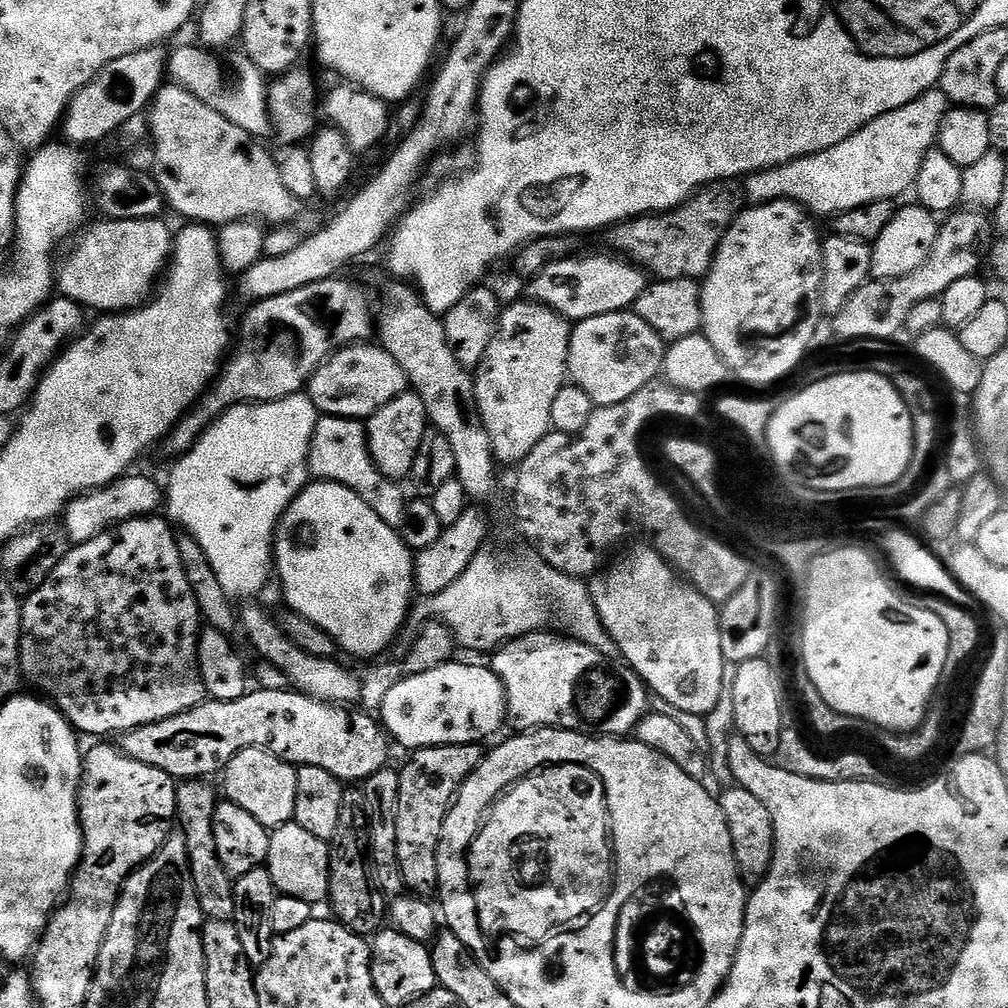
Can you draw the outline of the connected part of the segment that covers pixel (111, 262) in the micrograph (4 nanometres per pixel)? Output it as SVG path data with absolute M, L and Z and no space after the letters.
M160 218L155 220L101 219L99 221L101 224L94 225L88 233L85 231L75 241L77 244L72 256L66 257L61 264L59 261L58 271L55 273L59 295L78 302L85 310L93 308L96 314L131 312L132 309L147 304L161 279L162 273L170 263L174 247L173 229L168 229L162 221L163 219Z

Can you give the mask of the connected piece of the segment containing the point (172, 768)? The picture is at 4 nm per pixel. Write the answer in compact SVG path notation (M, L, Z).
M257 687L255 690L249 690L244 693L242 698L234 698L233 700L213 700L205 699L203 704L194 706L190 710L186 710L182 714L178 714L174 718L166 718L162 722L154 722L150 726L138 726L134 730L123 733L119 737L118 747L130 758L134 758L138 762L146 762L146 766L154 766L158 770L166 770L166 774L170 774L177 781L199 780L201 778L212 778L215 774L223 773L224 768L230 762L230 758L234 758L242 750L247 748L265 748L266 751L274 753L278 758L282 758L288 764L305 768L306 766L318 766L318 770L326 770L326 774L334 774L334 778L338 778L341 782L363 782L369 780L378 770L389 767L388 760L388 744L390 745L390 737L384 731L379 719L375 715L367 716L364 712L352 712L351 707L341 706L339 704L327 704L324 700L314 700L310 696L295 690L266 690Z

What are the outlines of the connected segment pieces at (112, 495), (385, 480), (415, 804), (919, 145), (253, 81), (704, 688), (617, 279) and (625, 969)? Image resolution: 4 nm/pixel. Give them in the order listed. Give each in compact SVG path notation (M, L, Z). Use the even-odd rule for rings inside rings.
M125 474L105 488L97 488L95 492L85 492L83 496L74 496L64 507L62 513L62 529L73 545L90 542L90 538L98 538L98 534L108 531L127 520L136 520L140 516L154 516L162 508L162 488L148 476L132 476Z
M325 415L317 419L308 447L308 474L317 481L341 484L354 490L354 494L358 494L358 498L362 498L362 502L366 502L366 506L370 506L370 510L374 510L374 514L386 522L386 526L397 530L402 526L408 509L405 489L378 470L368 450L367 427L360 420Z
M483 743L443 744L433 748L417 748L411 753L405 768L399 769L400 789L396 803L396 863L409 893L431 897L438 882L438 838L442 822L452 808L456 792L466 778L483 761L486 748Z
M924 92L914 98L914 102L874 118L862 126L862 130L846 138L846 142L830 146L830 150L786 162L777 168L753 172L746 180L747 199L756 204L793 200L816 218L835 218L846 210L866 206L866 202L896 200L915 185L918 170L926 154L933 151L940 124L949 108L943 92Z
M194 44L194 46L180 46L173 53L170 52L166 60L166 72L169 79L186 89L187 92L194 94L199 101L206 103L212 110L222 114L227 121L239 126L250 134L253 139L264 140L271 133L271 120L268 116L268 89L269 83L267 77L250 61L248 55L243 52L237 53L234 60L234 80L227 78L221 64L213 57L211 51Z
M647 547L626 553L617 564L609 563L603 571L593 575L590 580L592 601L598 610L598 618L602 618L602 626L618 646L620 656L628 659L627 667L655 695L657 692L670 707L677 708L672 710L684 712L685 717L704 718L708 712L714 710L724 690L725 658L720 637L720 613L717 605L711 604L693 584L689 584L655 547Z
M569 254L559 260L551 260L544 269L531 277L527 295L535 303L554 310L566 321L579 322L602 314L629 311L650 280L643 268L637 268L631 260L616 254L608 256L575 256Z
M656 872L648 880L640 880L628 897L616 903L616 924L612 924L612 972L620 980L624 992L640 994L640 986L646 980L658 982L658 996L670 996L672 990L680 988L674 982L688 974L688 964L704 965L704 940L700 940L700 928L692 920L688 900L680 889L680 880L672 872ZM674 972L674 982L672 982Z

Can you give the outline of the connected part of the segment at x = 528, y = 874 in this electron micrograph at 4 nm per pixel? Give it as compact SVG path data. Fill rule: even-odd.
M554 764L545 766L523 780L516 781L509 787L508 791L493 803L486 819L480 825L480 831L476 833L472 840L472 845L468 848L468 878L472 881L472 893L476 899L476 913L480 919L480 930L485 934L491 932L513 932L516 936L521 936L524 942L543 942L549 936L563 930L569 926L569 921L577 917L578 906L593 904L598 902L600 885L614 870L614 853L610 839L610 821L608 818L608 795L604 789L604 784L600 781L600 776L590 770L590 766L581 764Z

